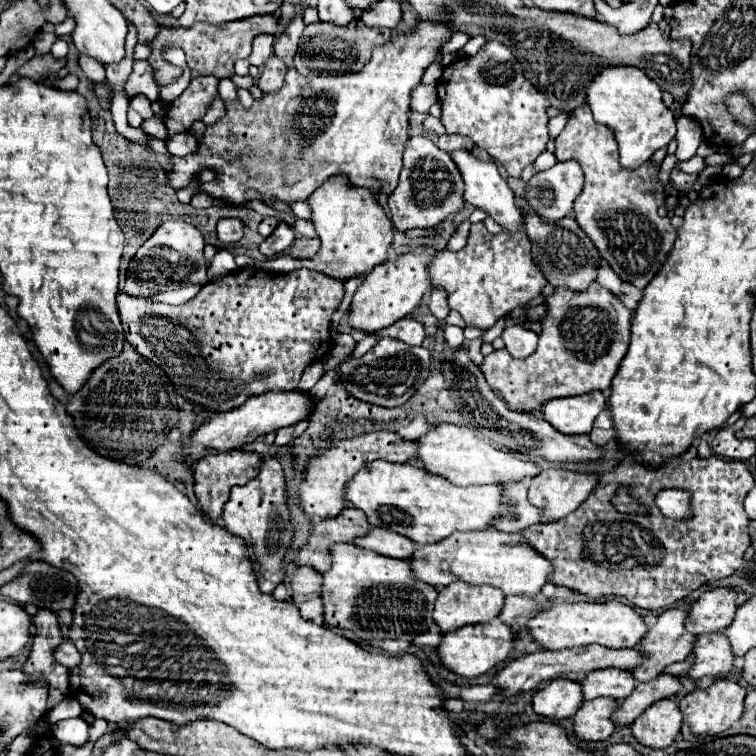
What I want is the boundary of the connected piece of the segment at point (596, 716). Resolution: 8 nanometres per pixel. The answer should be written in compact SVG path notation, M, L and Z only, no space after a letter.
M598 697L594 701L584 701L582 707L574 713L574 735L580 741L604 741L608 739L616 725L610 721L610 715L616 709L614 699Z

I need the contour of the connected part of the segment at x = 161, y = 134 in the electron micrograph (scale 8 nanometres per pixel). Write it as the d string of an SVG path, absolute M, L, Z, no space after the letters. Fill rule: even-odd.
M162 117L146 119L146 121L142 123L142 129L144 129L148 135L154 135L154 137L158 137L158 139L162 139L162 141L168 137L168 133L166 133L166 125L164 125Z

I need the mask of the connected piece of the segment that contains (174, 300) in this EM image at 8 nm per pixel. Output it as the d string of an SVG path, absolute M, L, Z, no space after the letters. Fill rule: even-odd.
M188 285L188 287L182 287L178 291L159 293L156 297L152 297L152 301L164 301L164 303L170 303L170 305L182 305L182 303L190 301L192 297L196 297L200 289L202 289L202 285Z

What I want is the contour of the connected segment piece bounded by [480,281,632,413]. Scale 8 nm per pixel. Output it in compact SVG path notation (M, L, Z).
M598 281L586 291L556 287L554 293L546 297L546 309L546 317L540 319L542 335L538 349L530 357L514 359L506 349L496 349L486 355L480 365L490 389L514 411L540 413L542 405L550 399L608 389L628 351L630 309Z

